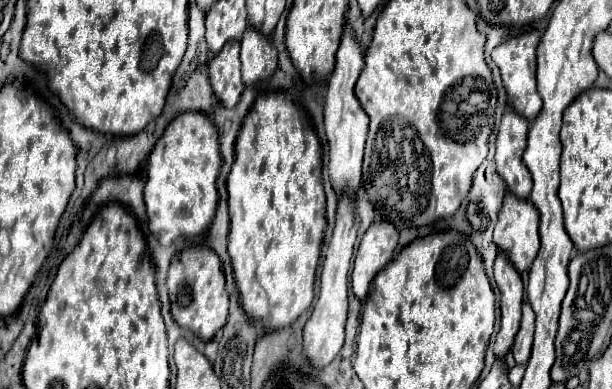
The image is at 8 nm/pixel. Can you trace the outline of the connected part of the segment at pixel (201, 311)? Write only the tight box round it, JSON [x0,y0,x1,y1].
[167,248,229,340]

